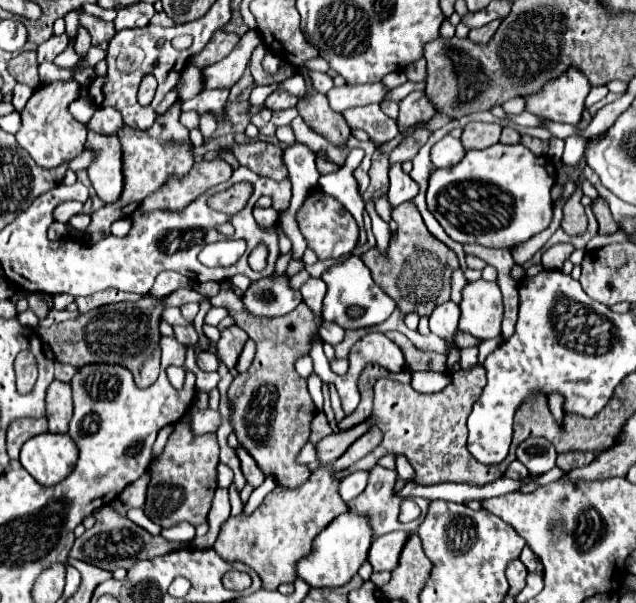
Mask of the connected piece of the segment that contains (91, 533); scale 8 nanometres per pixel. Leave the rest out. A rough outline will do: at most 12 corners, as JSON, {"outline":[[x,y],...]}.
{"outline":[[102,506],[70,558],[132,568],[188,546],[152,536]]}

